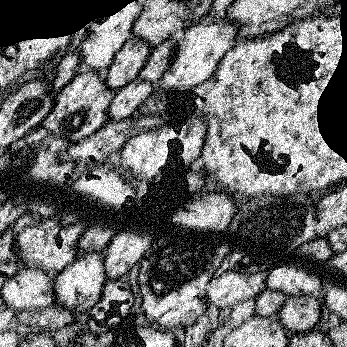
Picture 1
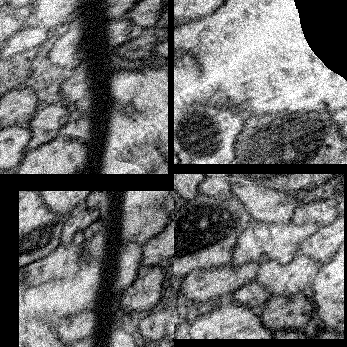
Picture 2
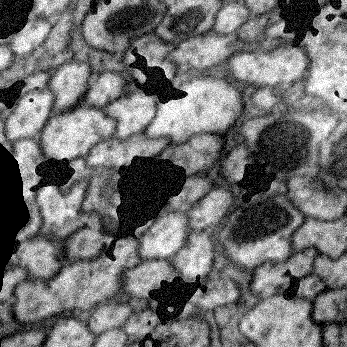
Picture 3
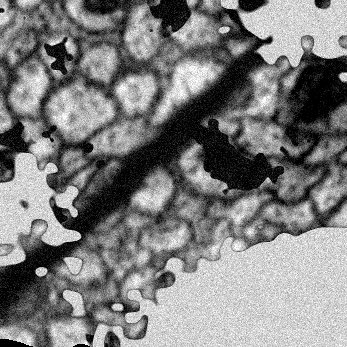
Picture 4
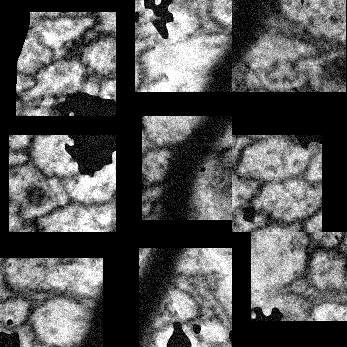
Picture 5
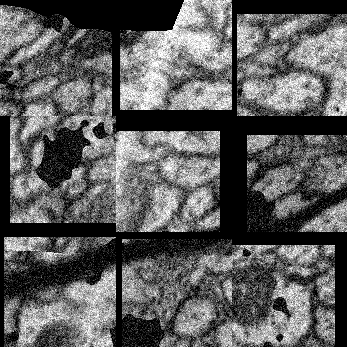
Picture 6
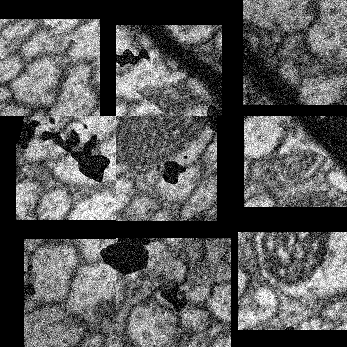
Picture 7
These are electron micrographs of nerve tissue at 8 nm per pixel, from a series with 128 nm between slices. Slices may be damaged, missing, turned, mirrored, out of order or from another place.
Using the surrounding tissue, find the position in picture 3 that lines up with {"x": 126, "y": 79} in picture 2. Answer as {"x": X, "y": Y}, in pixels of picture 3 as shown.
{"x": 232, "y": 68}

